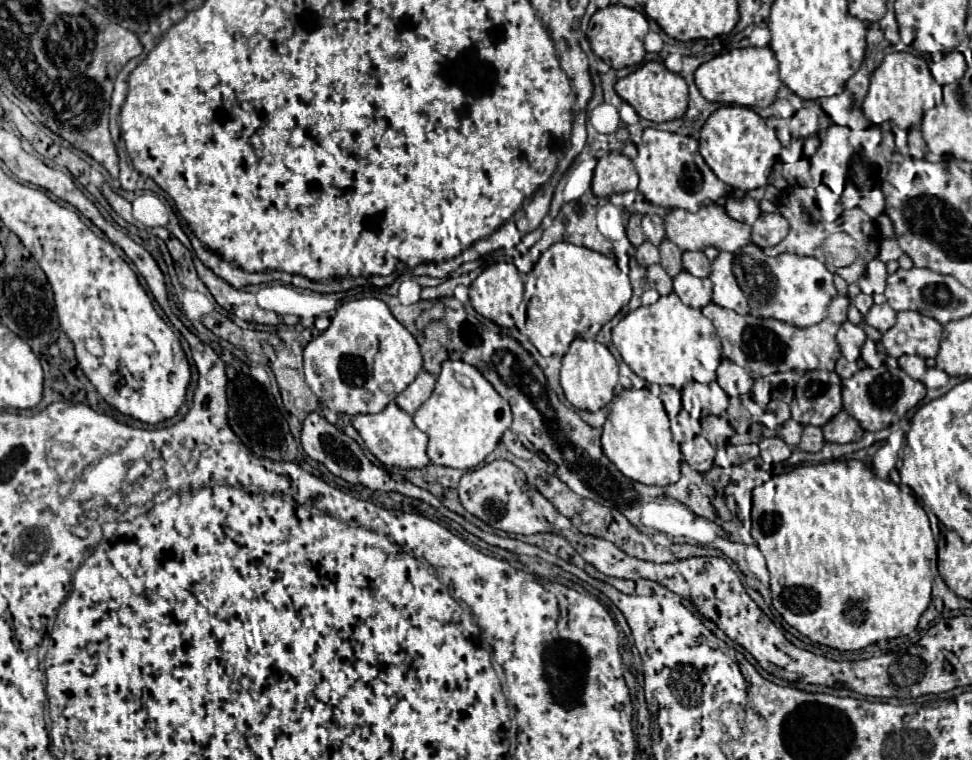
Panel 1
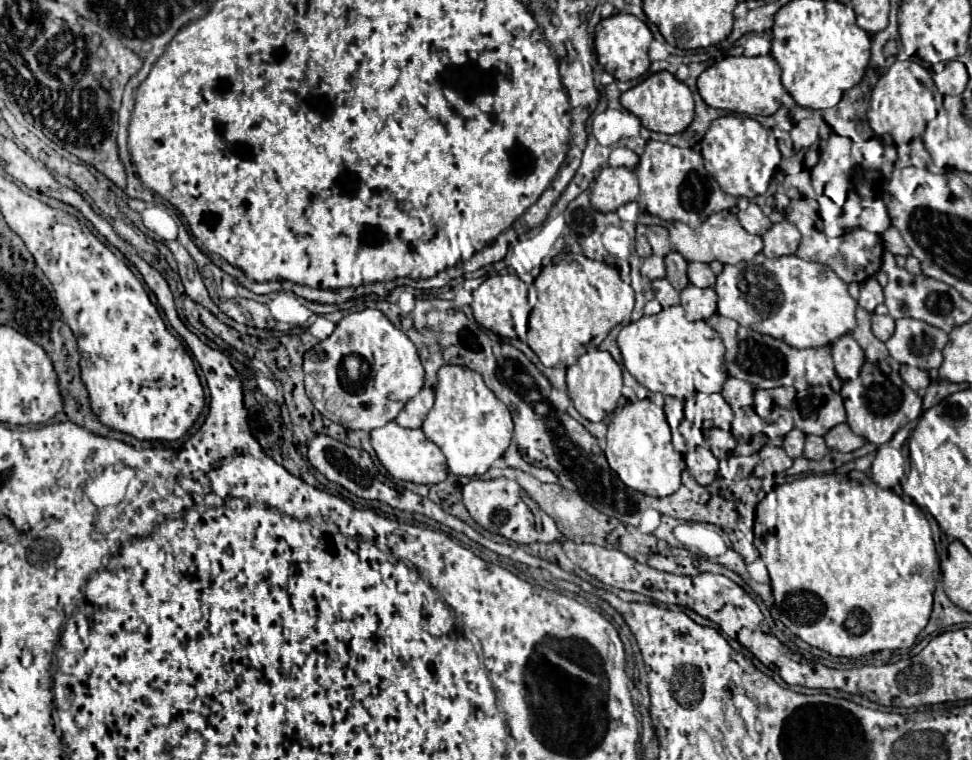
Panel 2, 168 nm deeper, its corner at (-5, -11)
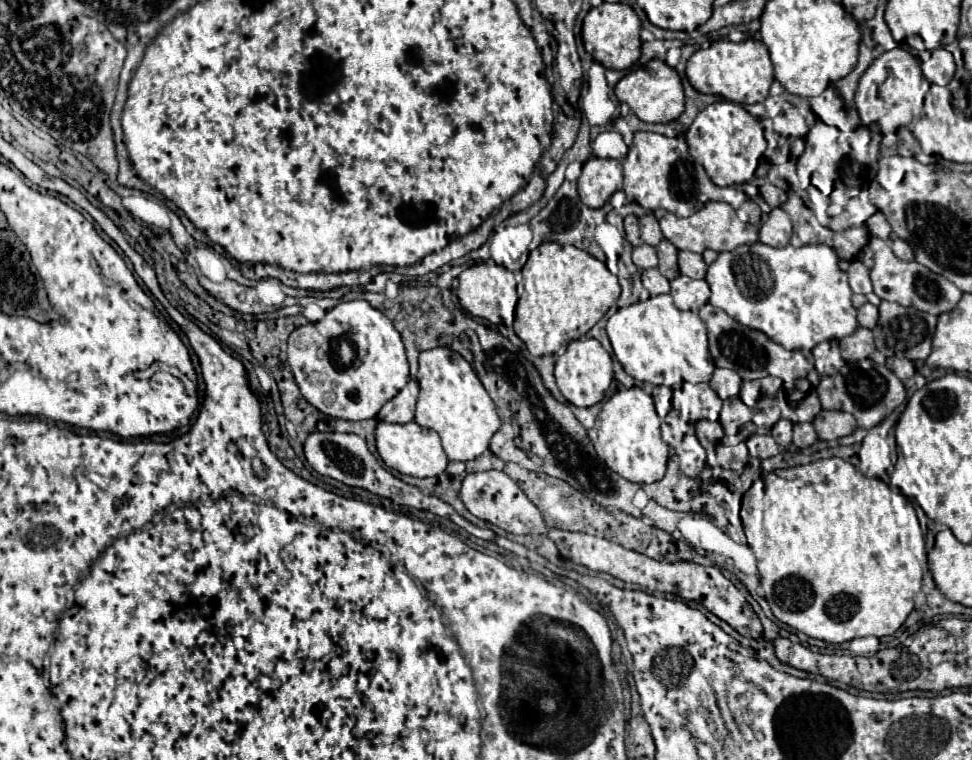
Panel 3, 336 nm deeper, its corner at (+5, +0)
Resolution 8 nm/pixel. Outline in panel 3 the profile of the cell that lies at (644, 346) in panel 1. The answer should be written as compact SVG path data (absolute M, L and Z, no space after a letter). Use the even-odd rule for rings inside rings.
M670 294L650 296L646 302L636 302L636 304L630 304L626 308L618 308L618 312L612 314L610 320L607 321L606 332L610 342L612 342L614 356L618 358L622 368L638 382L664 384L664 386L670 386L670 388L680 388L682 382L686 382L688 378L694 378L696 382L708 382L712 372L714 372L714 362L710 358L710 352L708 352L708 336L706 336L704 322L694 312L678 310L674 306ZM690 356L706 356L706 370L702 368L702 364L696 362L696 360L702 360L702 358L690 358Z

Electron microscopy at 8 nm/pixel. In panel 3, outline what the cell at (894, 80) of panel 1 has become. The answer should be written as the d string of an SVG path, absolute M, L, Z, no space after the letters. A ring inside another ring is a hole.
M894 48L878 56L864 72L856 90L856 108L864 126L876 122L882 134L894 134L900 126L912 132L912 126L920 120L924 99L931 84L922 76L920 62L906 50Z

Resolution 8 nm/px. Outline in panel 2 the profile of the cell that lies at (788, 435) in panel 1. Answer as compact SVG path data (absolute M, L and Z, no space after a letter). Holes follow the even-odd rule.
M792 429L786 437L784 437L784 451L788 453L788 457L796 459L802 455L804 451L804 441L806 441L806 435L798 429Z

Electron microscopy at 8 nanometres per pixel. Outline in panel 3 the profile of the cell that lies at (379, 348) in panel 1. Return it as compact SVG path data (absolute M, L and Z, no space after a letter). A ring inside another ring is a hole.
M366 300L340 302L328 310L322 320L296 328L288 338L288 364L292 366L292 374L302 396L322 414L342 420L376 418L378 410L410 380L410 364L400 332L394 328L392 320L388 320L380 310L372 308Z

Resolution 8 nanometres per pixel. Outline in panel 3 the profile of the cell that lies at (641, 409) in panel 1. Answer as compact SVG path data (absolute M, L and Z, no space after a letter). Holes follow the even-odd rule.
M640 386L618 390L600 410L596 418L596 454L606 466L622 478L638 484L658 482L666 474L668 444L660 438L660 418L654 410L654 400Z

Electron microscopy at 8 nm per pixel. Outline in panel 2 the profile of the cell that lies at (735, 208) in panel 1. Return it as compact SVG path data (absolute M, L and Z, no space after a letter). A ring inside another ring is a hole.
M750 203L746 209L738 211L738 221L752 235L764 235L764 231L772 227L772 221L762 213L762 209L756 203Z

